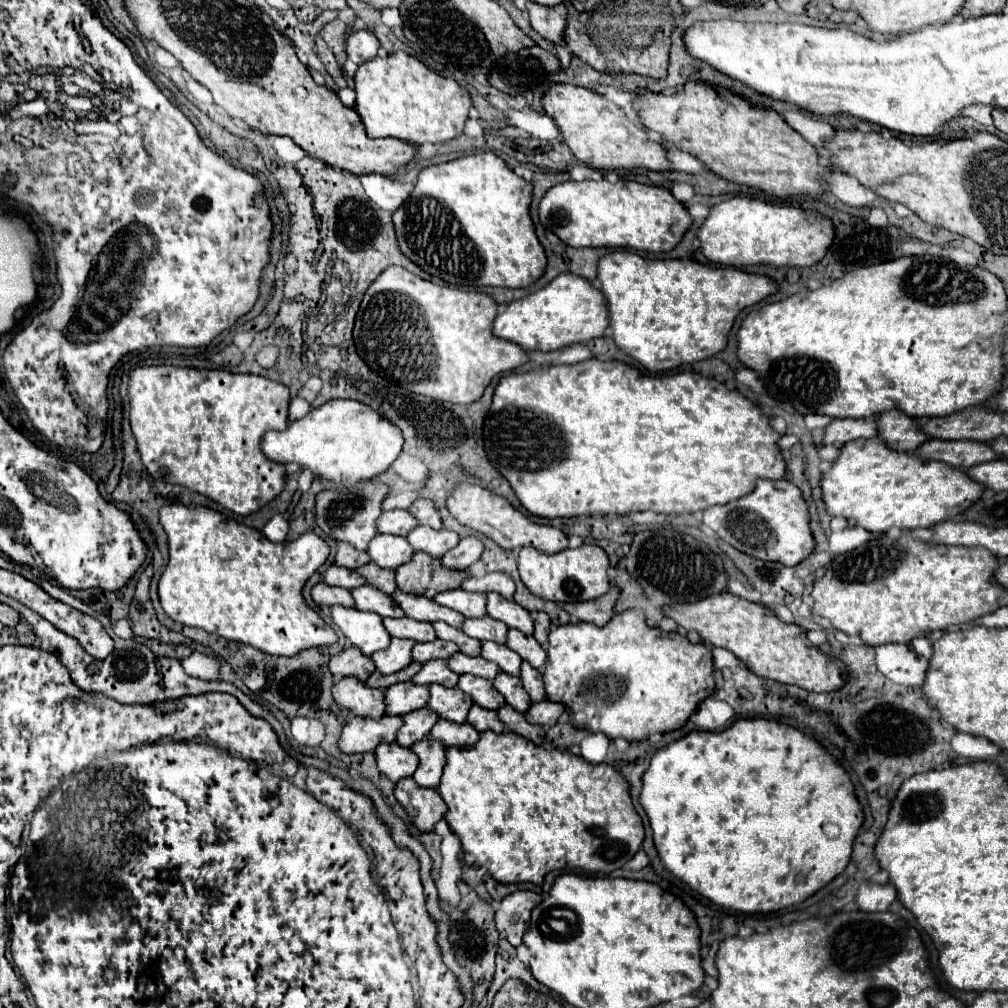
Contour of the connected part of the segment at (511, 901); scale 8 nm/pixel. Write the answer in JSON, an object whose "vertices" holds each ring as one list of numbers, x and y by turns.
{"vertices":[[514,891,504,897,496,911,496,927,510,941,510,945,522,945,524,931,528,931,528,919,532,909,542,901,534,891]]}

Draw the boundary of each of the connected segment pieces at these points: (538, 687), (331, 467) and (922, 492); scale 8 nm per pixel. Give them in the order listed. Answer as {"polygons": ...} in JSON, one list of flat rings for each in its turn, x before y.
{"polygons":[[[528,661,522,663,522,675,520,675,522,683,524,683,524,689,526,693,530,695,530,699,536,703,536,701,542,701,544,699,544,683,542,683,542,675,538,669,534,669]],[[332,399,312,409,300,421,290,423,284,431,268,431,262,439,262,451,272,461,296,461,304,469,310,469,314,475,320,475,322,479,334,481,340,487,352,487,360,481,370,481,376,475,384,473,400,455,402,443,404,443,402,431,396,425,392,425,392,421,384,419,378,411,368,407,366,403,354,399]],[[872,437,872,439,856,439,842,447,840,457,834,461,832,469,822,475,822,491,824,491,824,503,832,517,842,515,846,519,854,519,858,525,872,533,884,533,890,527,900,529,916,529,916,527,932,527,940,521,946,521,950,517,956,517,964,513,976,499,982,497,986,487,980,487,974,479,968,479,962,469,948,467,948,463,936,463,936,461,924,461,916,459,912,453,904,451,892,451,890,447,884,447,884,439]]]}

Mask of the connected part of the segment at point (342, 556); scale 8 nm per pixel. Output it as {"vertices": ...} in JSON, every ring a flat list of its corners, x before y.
{"vertices":[[338,543,338,553,336,553,336,565,348,567,348,569,358,569,360,565,368,563,368,553,358,551,350,543]]}

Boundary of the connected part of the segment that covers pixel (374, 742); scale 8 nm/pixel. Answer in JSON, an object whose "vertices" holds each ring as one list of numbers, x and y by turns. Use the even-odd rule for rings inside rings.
{"vertices":[[354,715,342,729,340,749,344,753,374,751,382,741,396,741,396,733,402,727,402,723,402,717,390,715,384,715,382,719,360,719,358,715]]}

